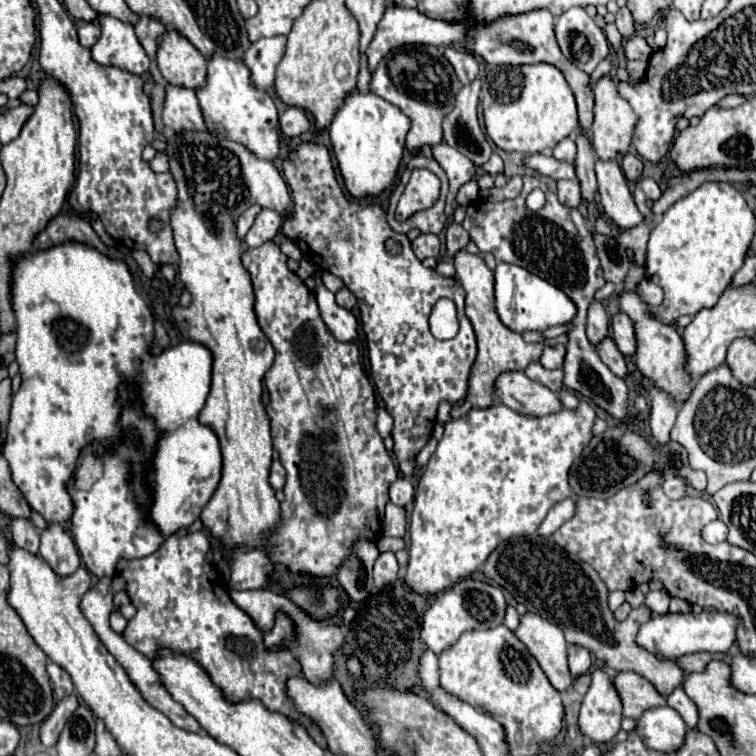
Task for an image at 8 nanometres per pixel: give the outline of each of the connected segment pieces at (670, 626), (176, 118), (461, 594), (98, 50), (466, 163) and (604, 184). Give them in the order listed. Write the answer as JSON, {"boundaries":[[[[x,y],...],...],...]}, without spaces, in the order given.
{"boundaries":[[[[702,610],[700,614],[664,614],[654,616],[650,622],[646,622],[636,642],[646,648],[652,654],[662,654],[668,660],[674,660],[682,654],[694,654],[694,652],[728,652],[730,646],[736,642],[736,628],[740,620],[730,612],[716,612],[716,610]]],[[[168,84],[162,120],[166,126],[174,128],[176,132],[206,132],[196,92],[190,88],[178,88]]],[[[466,578],[454,584],[450,590],[442,592],[434,600],[434,604],[424,614],[420,634],[424,644],[432,648],[432,652],[440,654],[444,652],[444,648],[450,648],[468,630],[488,630],[504,624],[504,614],[506,614],[506,598],[500,586]]],[[[100,16],[100,28],[102,36],[90,48],[92,60],[102,66],[118,66],[132,74],[142,74],[148,70],[150,60],[134,34],[134,26],[112,16]]],[[[436,144],[432,146],[432,154],[436,158],[436,162],[444,168],[444,172],[448,174],[449,193],[446,198],[445,213],[452,213],[457,207],[456,192],[462,184],[470,182],[474,178],[474,170],[476,166],[456,148],[448,146],[448,144]]],[[[596,160],[598,192],[606,216],[620,228],[634,228],[644,220],[628,190],[622,168],[616,160]]]]}

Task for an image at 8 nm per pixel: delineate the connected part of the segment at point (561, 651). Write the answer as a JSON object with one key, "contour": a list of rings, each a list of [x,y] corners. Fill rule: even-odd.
{"contour":[[[526,612],[524,616],[520,616],[520,626],[516,628],[514,634],[526,644],[526,648],[538,660],[550,684],[558,692],[564,692],[572,686],[566,654],[568,644],[564,640],[564,632],[560,632],[556,624],[550,624],[538,614]]]}

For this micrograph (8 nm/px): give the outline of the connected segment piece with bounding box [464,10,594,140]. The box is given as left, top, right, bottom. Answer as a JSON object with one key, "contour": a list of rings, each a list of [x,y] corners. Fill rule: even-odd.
{"contour":[[[532,10],[526,14],[518,14],[518,16],[506,16],[498,22],[492,22],[490,26],[470,26],[468,38],[464,42],[464,48],[480,54],[486,62],[490,64],[512,64],[512,66],[522,66],[522,64],[538,64],[538,62],[546,62],[556,66],[568,86],[572,88],[574,96],[576,96],[576,104],[578,104],[578,116],[580,116],[580,132],[584,132],[584,136],[590,138],[592,134],[592,108],[594,108],[594,96],[592,96],[592,84],[588,84],[588,74],[580,72],[572,62],[568,62],[554,38],[554,16],[548,10]]]}

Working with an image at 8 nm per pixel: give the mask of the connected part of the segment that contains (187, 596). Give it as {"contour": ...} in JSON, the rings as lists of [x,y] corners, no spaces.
{"contour":[[[204,532],[186,534],[182,538],[172,534],[154,554],[118,564],[118,572],[126,580],[130,602],[136,608],[136,616],[128,620],[122,638],[148,660],[154,660],[160,650],[168,648],[172,648],[172,654],[190,656],[208,672],[228,700],[260,700],[266,708],[272,708],[272,712],[284,712],[284,716],[300,720],[312,740],[328,748],[328,742],[320,736],[320,728],[316,728],[308,716],[300,716],[300,712],[292,708],[292,700],[284,696],[284,680],[288,680],[292,672],[302,672],[298,658],[288,648],[266,648],[264,632],[230,600],[216,570],[206,564],[204,556],[208,548],[210,542]]]}

